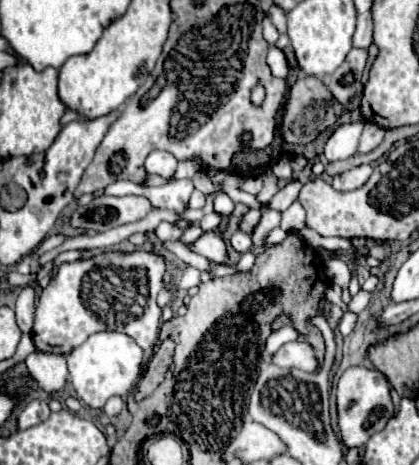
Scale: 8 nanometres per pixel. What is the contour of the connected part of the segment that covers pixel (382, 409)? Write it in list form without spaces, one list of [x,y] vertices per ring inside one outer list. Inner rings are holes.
[[[359,365],[347,369],[341,375],[337,383],[337,427],[339,427],[341,443],[347,449],[363,447],[373,433],[385,427],[391,415],[393,415],[393,399],[391,399],[387,377],[383,373],[379,373],[373,367],[367,369]]]

